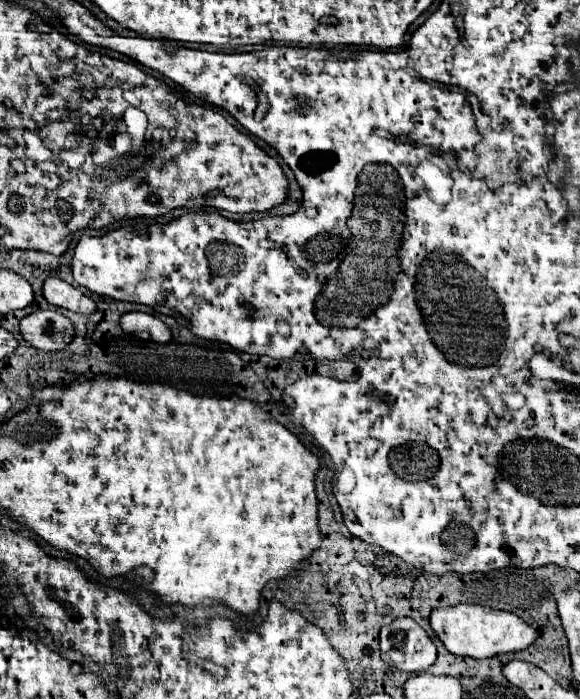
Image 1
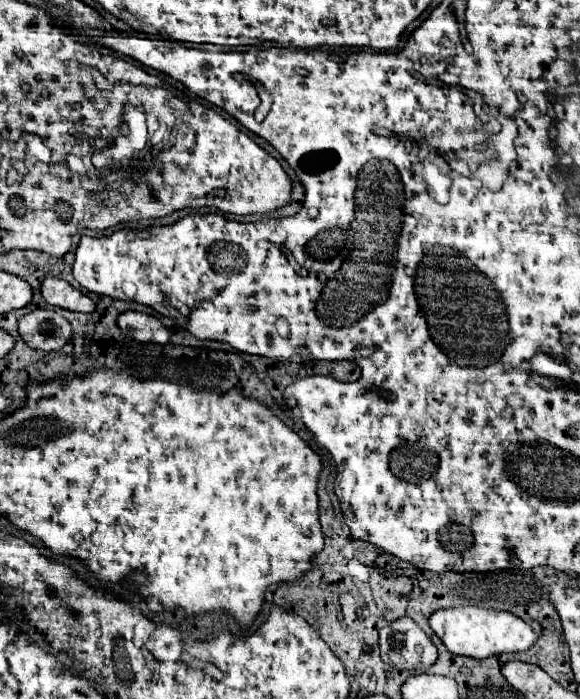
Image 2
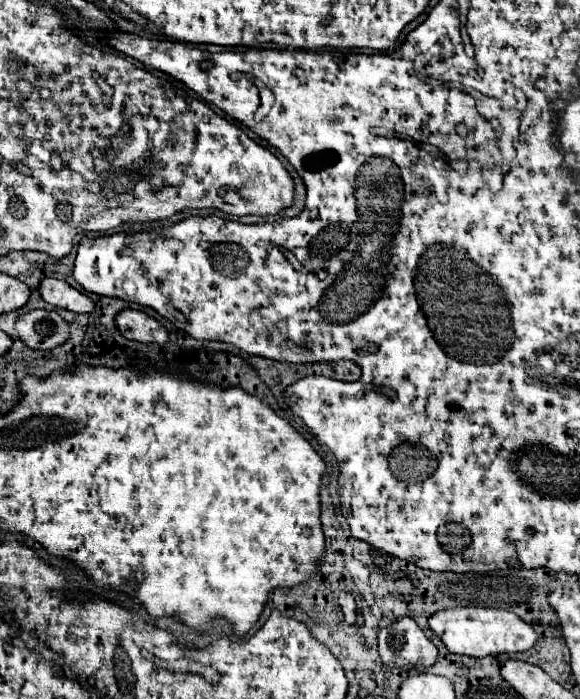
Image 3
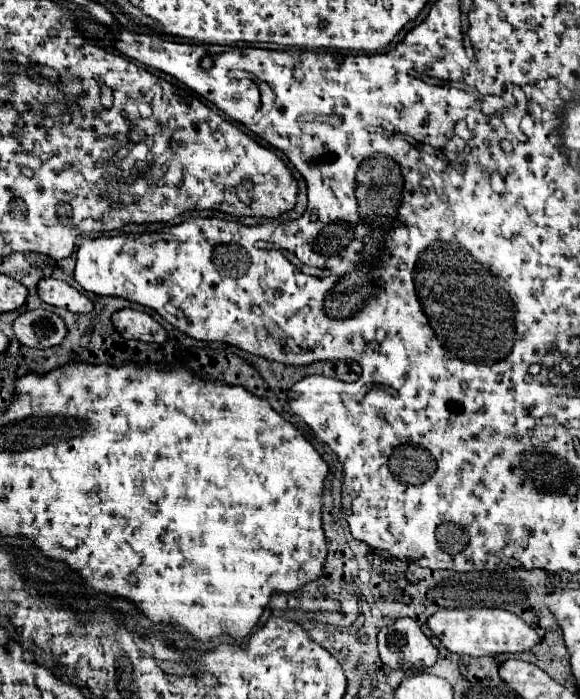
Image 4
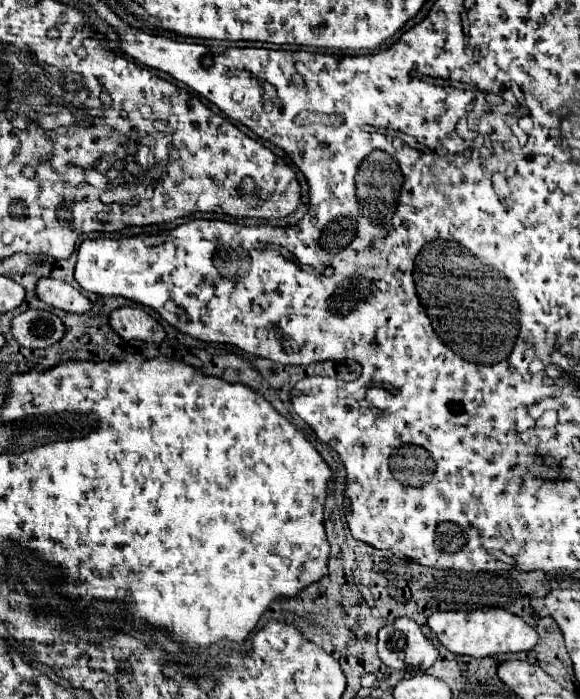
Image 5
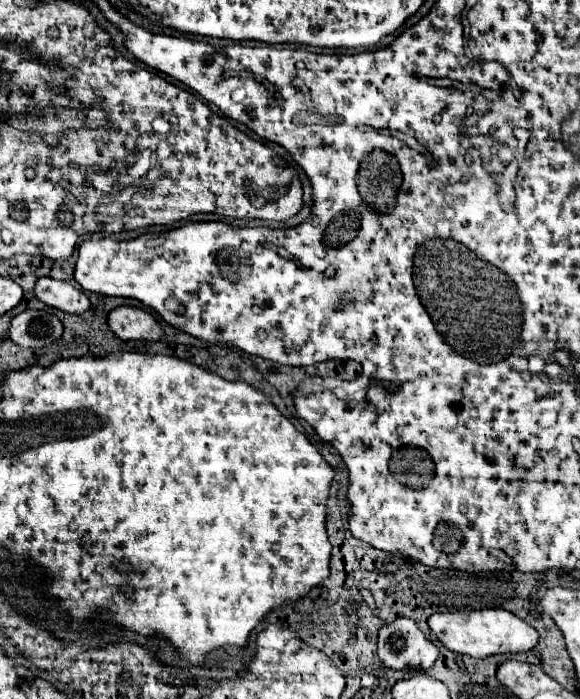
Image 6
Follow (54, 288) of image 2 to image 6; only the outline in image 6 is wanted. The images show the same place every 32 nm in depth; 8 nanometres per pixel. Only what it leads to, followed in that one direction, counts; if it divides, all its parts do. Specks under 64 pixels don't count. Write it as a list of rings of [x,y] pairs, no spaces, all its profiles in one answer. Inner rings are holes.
[[[40,278],[36,282],[34,294],[46,306],[58,308],[58,310],[68,312],[68,314],[82,314],[90,308],[90,300],[86,298],[86,294],[82,290],[74,288],[72,284],[62,282],[62,280]]]

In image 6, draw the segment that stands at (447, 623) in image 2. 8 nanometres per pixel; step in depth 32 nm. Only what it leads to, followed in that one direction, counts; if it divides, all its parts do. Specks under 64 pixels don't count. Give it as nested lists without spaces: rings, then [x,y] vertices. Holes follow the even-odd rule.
[[[484,608],[472,612],[446,612],[446,614],[432,614],[428,618],[428,626],[432,634],[452,652],[468,654],[472,658],[486,658],[494,654],[516,654],[528,652],[538,642],[538,632],[514,616],[504,608]]]

